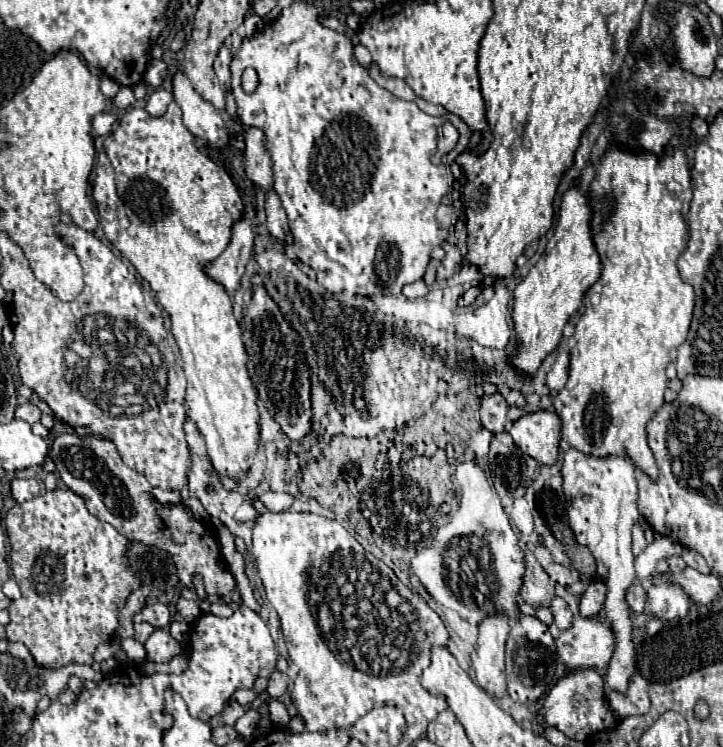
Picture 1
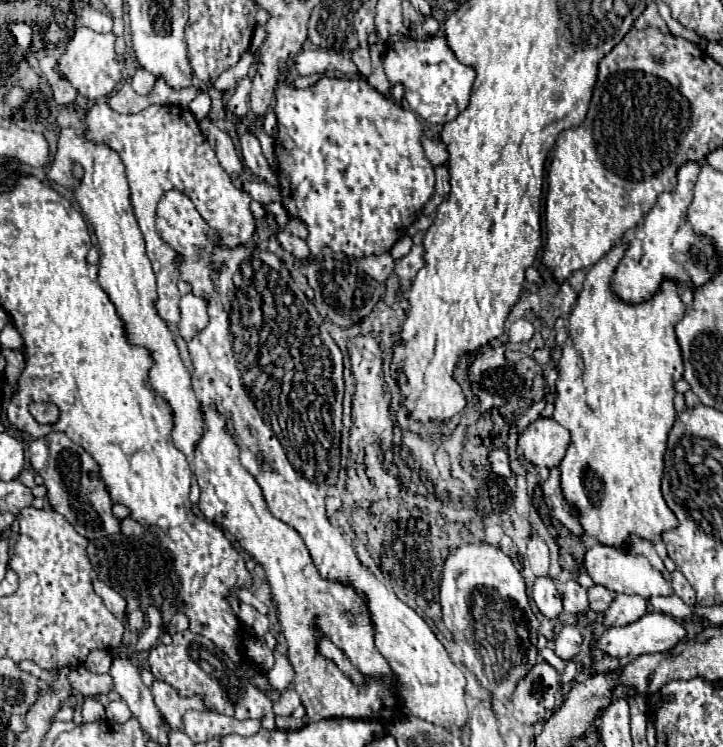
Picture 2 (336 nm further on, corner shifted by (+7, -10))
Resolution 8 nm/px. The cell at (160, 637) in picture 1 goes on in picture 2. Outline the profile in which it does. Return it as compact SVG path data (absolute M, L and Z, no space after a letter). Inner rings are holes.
M154 681L152 685L152 697L154 703L166 723L168 729L182 729L182 715L188 709L196 709L196 711L206 711L204 701L196 695L196 697L180 697L168 683L164 681Z

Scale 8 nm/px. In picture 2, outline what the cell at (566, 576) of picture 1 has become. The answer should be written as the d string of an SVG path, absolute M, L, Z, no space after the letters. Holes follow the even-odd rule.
M574 579L570 581L564 581L564 583L558 583L556 585L562 599L564 599L564 611L566 613L584 613L588 611L588 595L586 595L586 589L580 587Z

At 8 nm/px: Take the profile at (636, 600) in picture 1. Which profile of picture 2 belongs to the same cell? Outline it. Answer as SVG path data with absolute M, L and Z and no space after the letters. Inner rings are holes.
M594 585L588 589L588 599L590 599L590 609L594 613L604 613L612 603L612 593L606 587Z

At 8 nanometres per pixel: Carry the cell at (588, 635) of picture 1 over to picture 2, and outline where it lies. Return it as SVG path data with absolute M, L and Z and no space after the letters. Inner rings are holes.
M652 611L652 613L646 613L644 617L640 617L636 623L606 629L606 633L598 639L598 649L610 657L624 657L624 655L638 657L642 653L648 653L648 655L668 653L672 647L682 643L684 637L686 637L686 629L674 617Z

